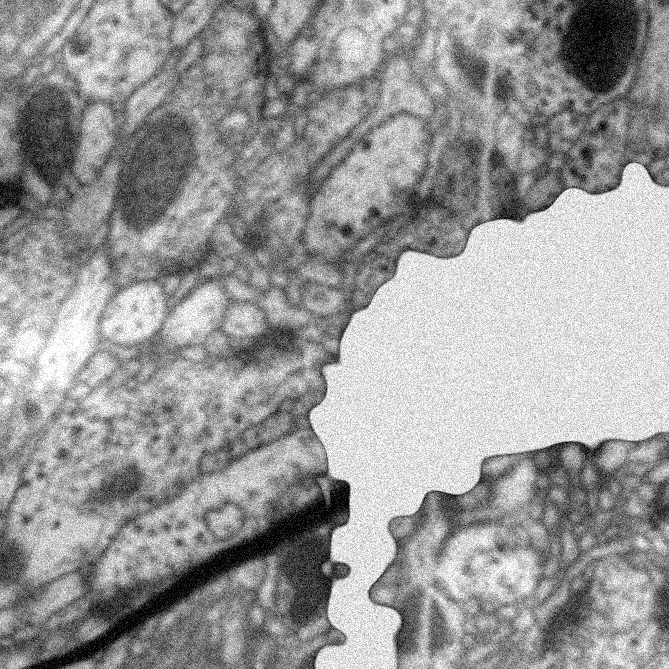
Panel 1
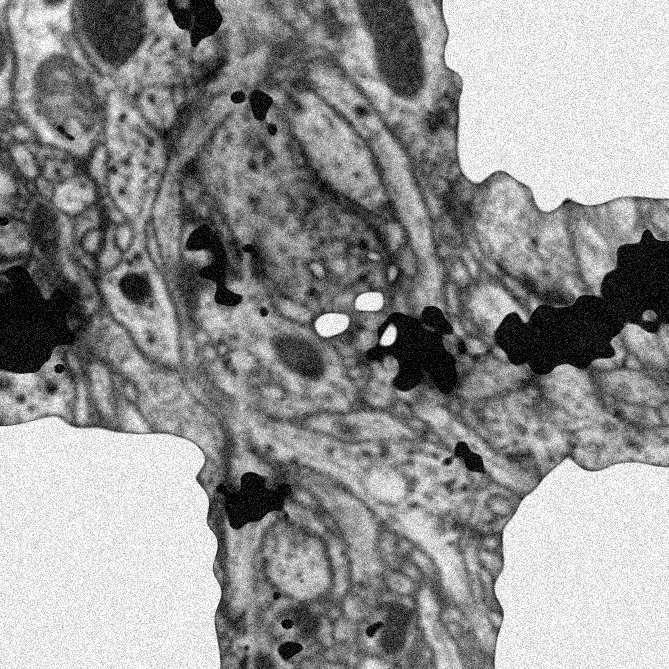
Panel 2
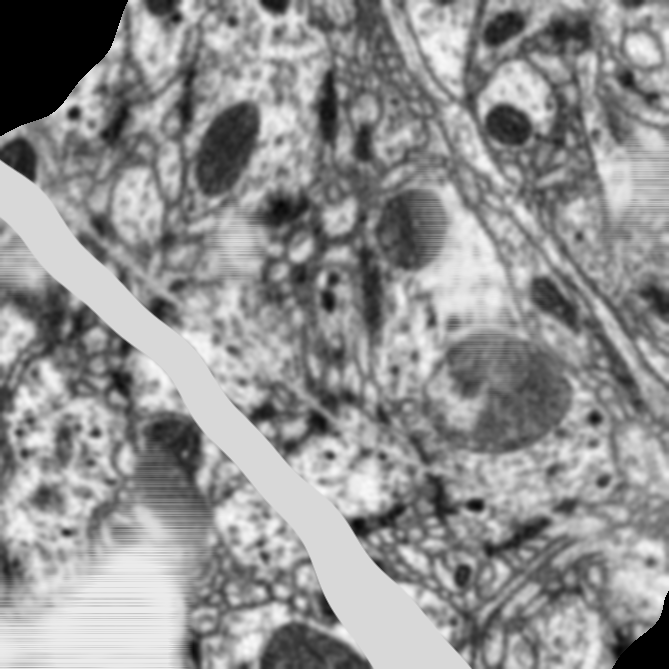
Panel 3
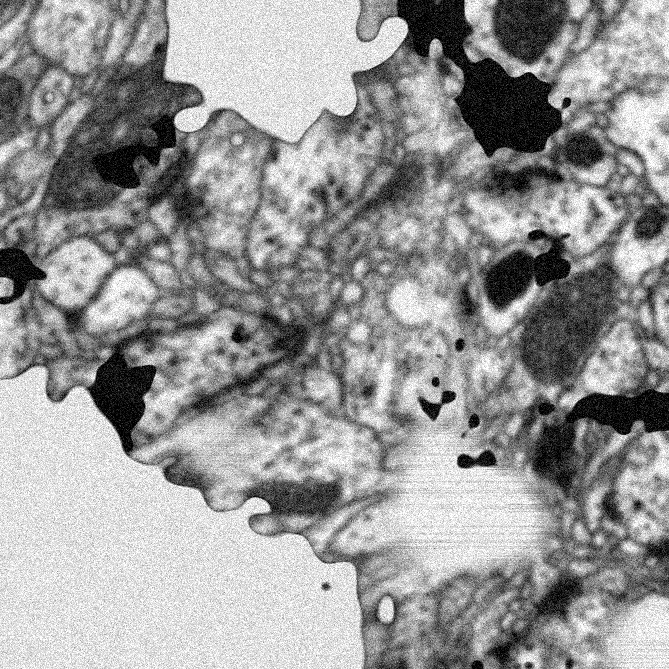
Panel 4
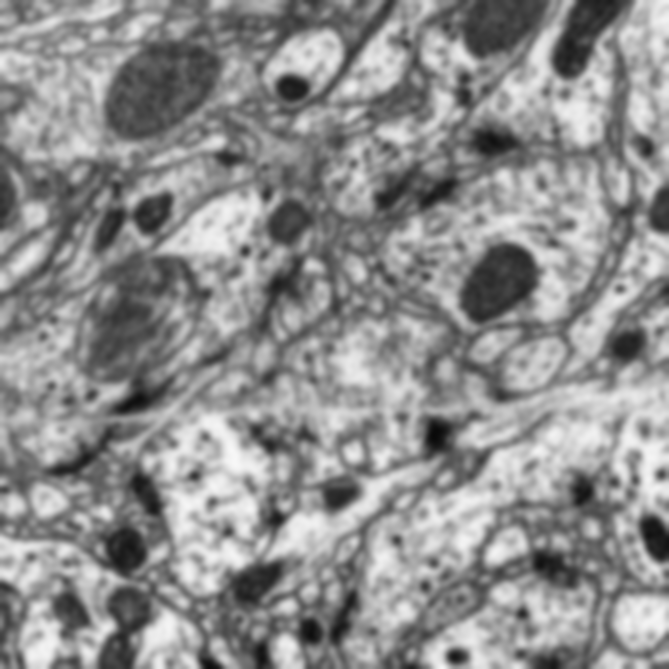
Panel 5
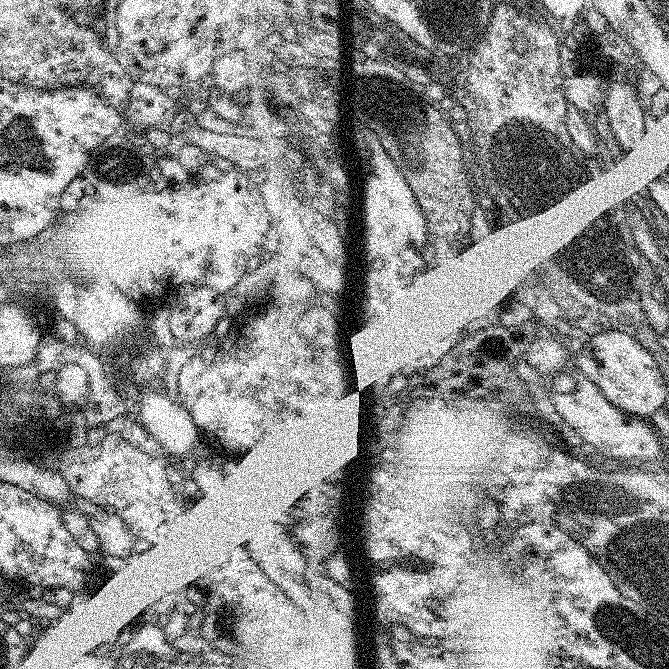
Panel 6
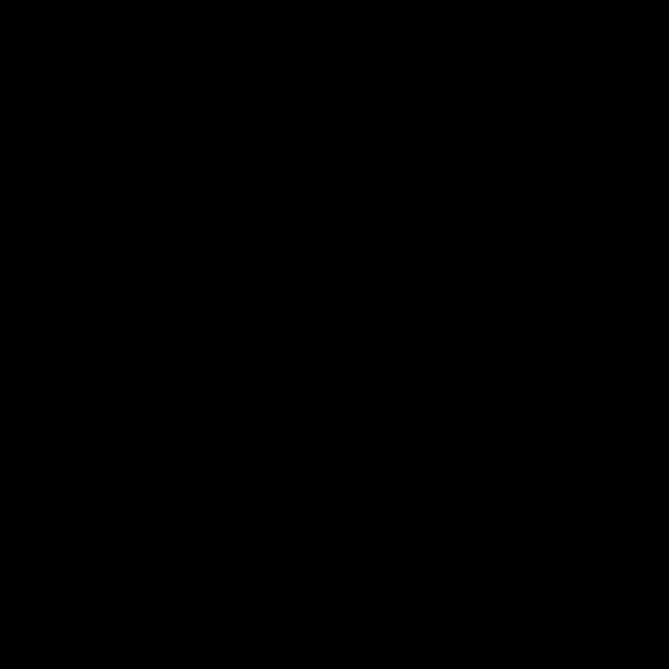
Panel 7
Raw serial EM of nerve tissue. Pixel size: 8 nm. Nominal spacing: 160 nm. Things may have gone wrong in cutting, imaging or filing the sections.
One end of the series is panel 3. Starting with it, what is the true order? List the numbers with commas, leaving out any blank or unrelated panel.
3, 5, 6, 4, 1, 2

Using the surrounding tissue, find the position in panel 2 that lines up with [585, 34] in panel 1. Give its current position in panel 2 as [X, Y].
[140, 13]

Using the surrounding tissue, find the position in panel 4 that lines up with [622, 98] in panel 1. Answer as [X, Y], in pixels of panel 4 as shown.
[568, 59]

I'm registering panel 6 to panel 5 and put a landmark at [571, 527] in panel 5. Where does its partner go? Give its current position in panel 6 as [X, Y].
[197, 623]

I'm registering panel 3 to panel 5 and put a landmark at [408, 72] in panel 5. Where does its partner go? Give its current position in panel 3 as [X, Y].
[423, 40]

